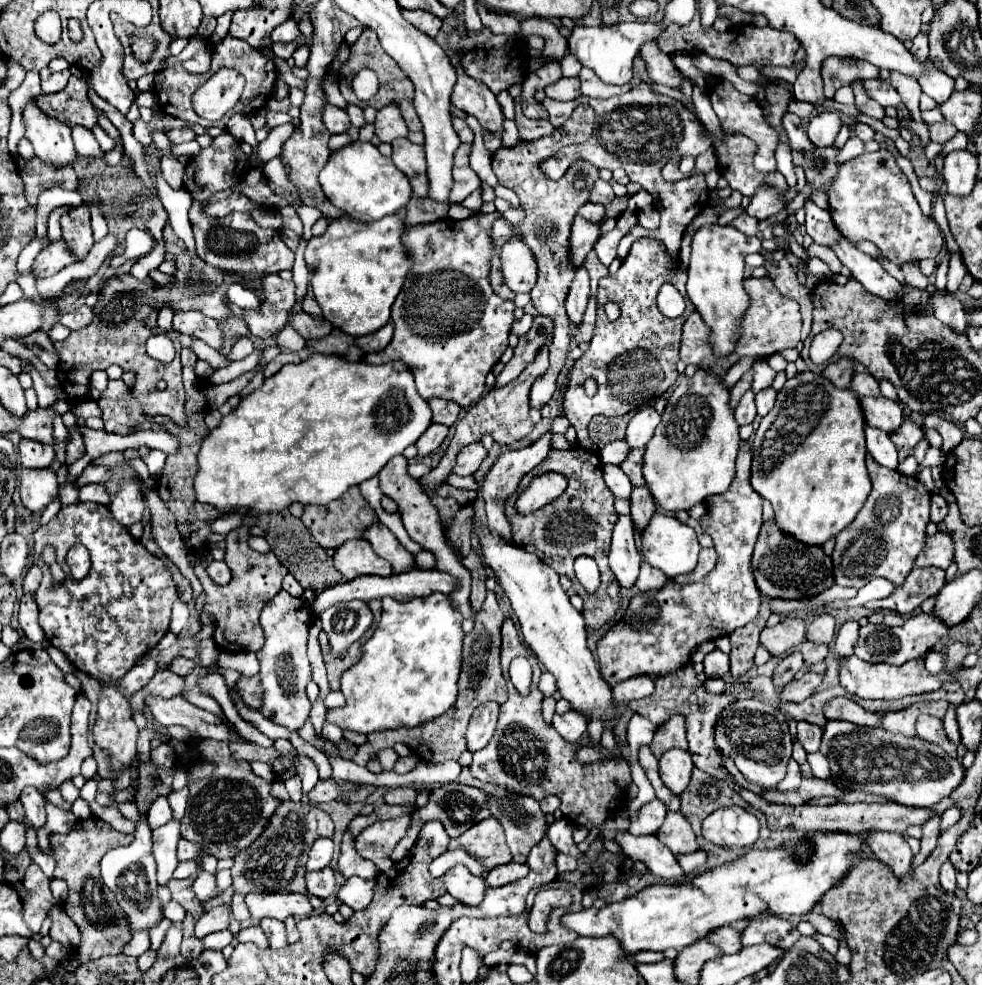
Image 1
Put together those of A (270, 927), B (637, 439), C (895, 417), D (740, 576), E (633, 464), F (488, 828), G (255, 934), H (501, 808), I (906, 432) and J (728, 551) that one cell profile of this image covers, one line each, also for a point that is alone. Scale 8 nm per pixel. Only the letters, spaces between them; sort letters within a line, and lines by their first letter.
A
B
C
D J
E
F
G
H
I

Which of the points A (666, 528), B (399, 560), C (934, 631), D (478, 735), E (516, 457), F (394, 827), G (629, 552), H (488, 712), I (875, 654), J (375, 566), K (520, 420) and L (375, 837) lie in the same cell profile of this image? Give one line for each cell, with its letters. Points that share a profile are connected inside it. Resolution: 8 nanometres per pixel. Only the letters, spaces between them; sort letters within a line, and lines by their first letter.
A
B
C I
D H
E
F L
G
J
K

